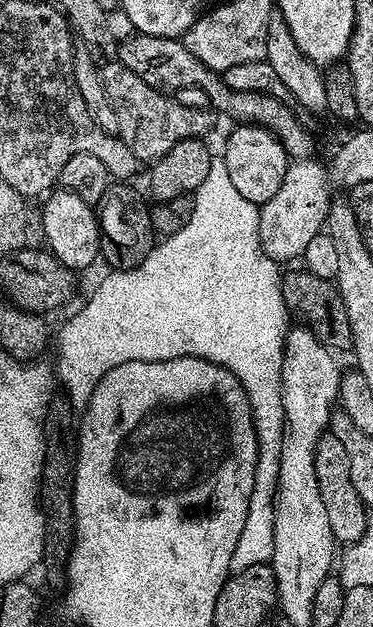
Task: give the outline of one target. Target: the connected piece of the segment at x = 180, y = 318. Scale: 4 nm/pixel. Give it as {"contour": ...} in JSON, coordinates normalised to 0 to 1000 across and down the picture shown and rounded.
{"contour":[[[595,250],[566,252],[558,263],[558,282],[534,295],[517,308],[520,332],[515,346],[472,372],[442,376],[386,410],[375,423],[365,423],[340,432],[298,431],[295,439],[273,445],[273,453],[241,470],[241,478],[169,518],[155,528],[155,598],[177,609],[177,624],[188,628],[193,641],[209,652],[228,651],[231,641],[252,617],[311,582],[332,582],[343,576],[450,576],[461,569],[536,569],[571,579],[587,579],[601,589],[611,589],[643,608],[643,614],[670,635],[670,651],[681,656],[681,683],[692,692],[692,740],[686,742],[686,767],[676,780],[676,793],[665,805],[665,825],[654,831],[654,850],[643,850],[643,863],[633,863],[633,882],[622,882],[619,912],[649,911],[678,898],[724,898],[735,888],[735,785],[745,780],[745,743],[751,742],[751,716],[756,715],[756,686],[767,681],[761,665],[761,640],[756,638],[756,558],[767,549],[767,530],[772,526],[772,498],[767,482],[756,478],[756,455],[751,450],[748,421],[724,413],[708,404],[702,383],[692,373],[694,325],[665,321],[643,311],[641,303],[622,295],[611,282],[611,271]]]}

